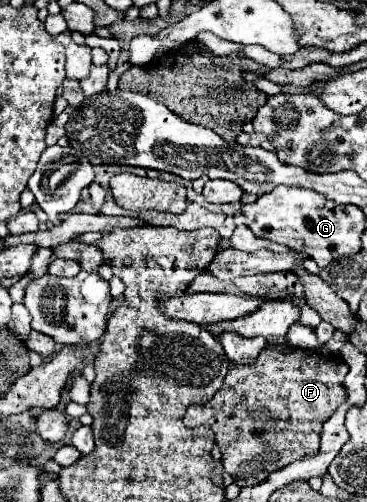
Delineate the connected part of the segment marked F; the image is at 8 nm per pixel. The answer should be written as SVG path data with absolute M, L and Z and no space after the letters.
M264 348L252 364L230 364L224 384L216 396L206 404L190 406L184 424L188 428L208 424L214 432L216 446L222 452L224 470L236 480L238 486L256 486L258 482L264 482L270 472L280 470L302 456L316 454L322 424L334 414L336 406L346 400L346 390L342 386L346 374L348 366L344 360L326 358L316 350Z

